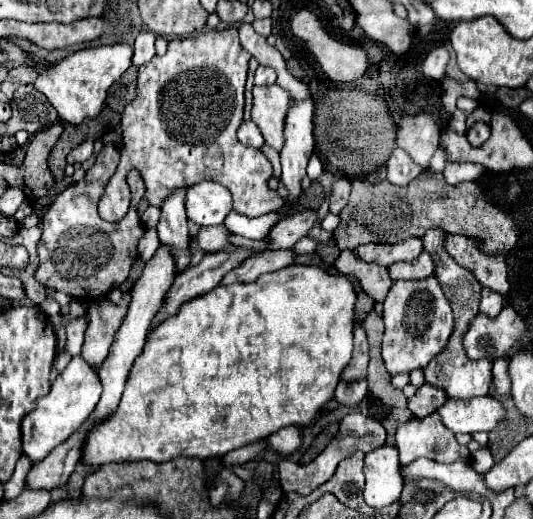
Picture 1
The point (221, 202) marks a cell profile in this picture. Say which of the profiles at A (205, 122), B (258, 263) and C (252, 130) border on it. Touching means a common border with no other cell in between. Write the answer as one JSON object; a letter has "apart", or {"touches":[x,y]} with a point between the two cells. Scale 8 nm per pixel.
{"A":{"touches":[220,184]},"B":"apart","C":"apart"}

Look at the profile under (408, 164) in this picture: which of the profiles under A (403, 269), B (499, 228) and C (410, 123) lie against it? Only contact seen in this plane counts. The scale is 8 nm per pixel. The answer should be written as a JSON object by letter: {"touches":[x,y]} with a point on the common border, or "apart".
{"A":"apart","B":{"touches":[402,186]},"C":{"touches":[409,156]}}

